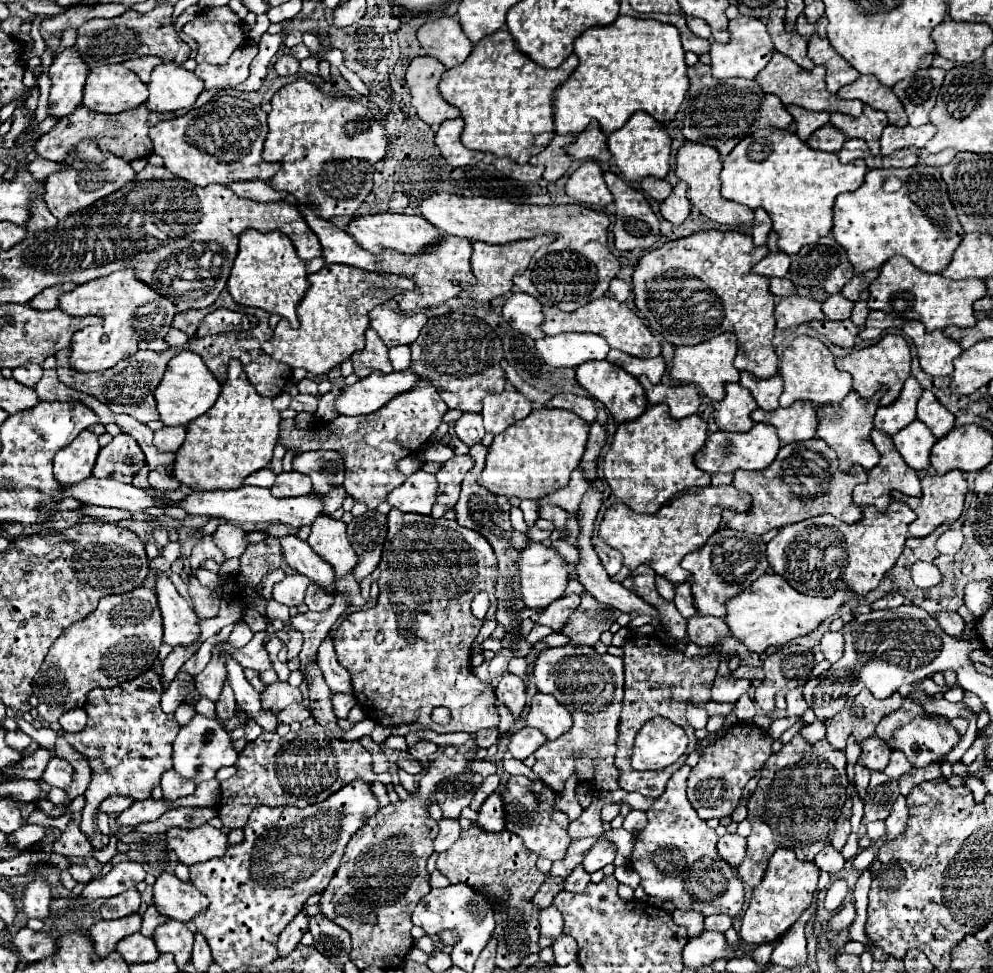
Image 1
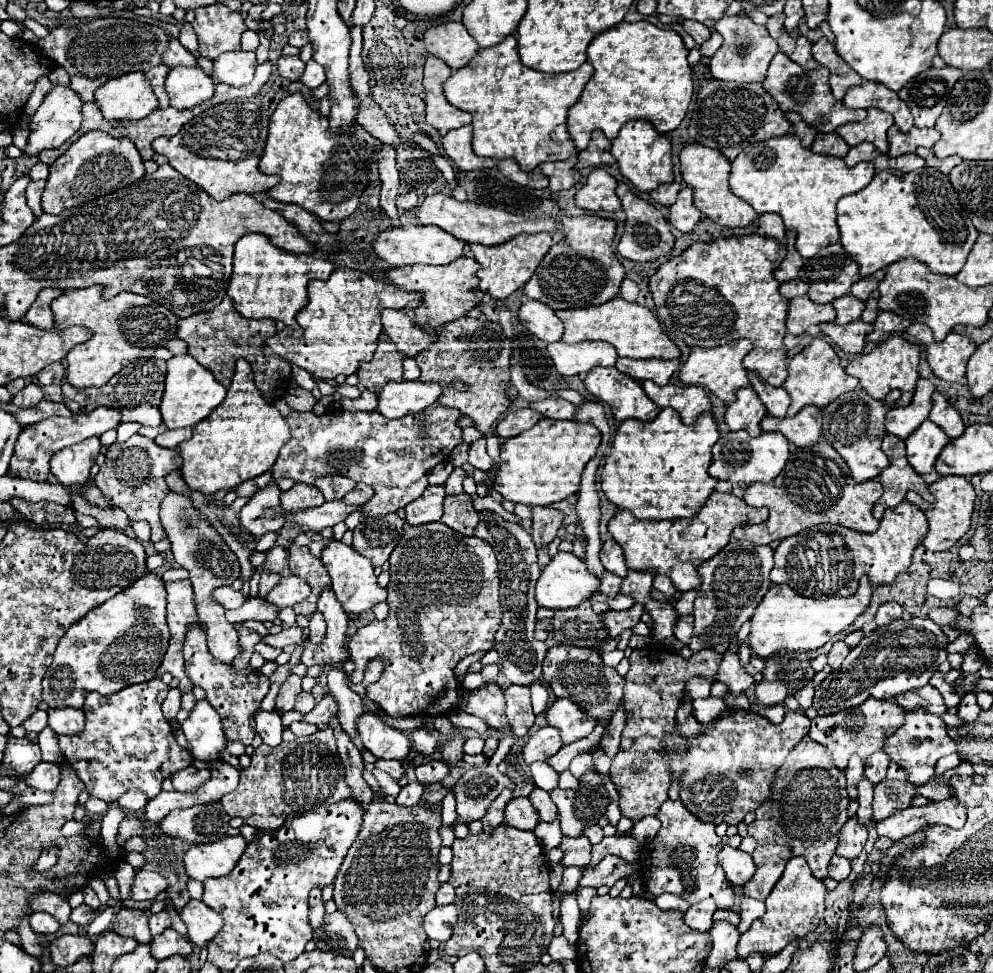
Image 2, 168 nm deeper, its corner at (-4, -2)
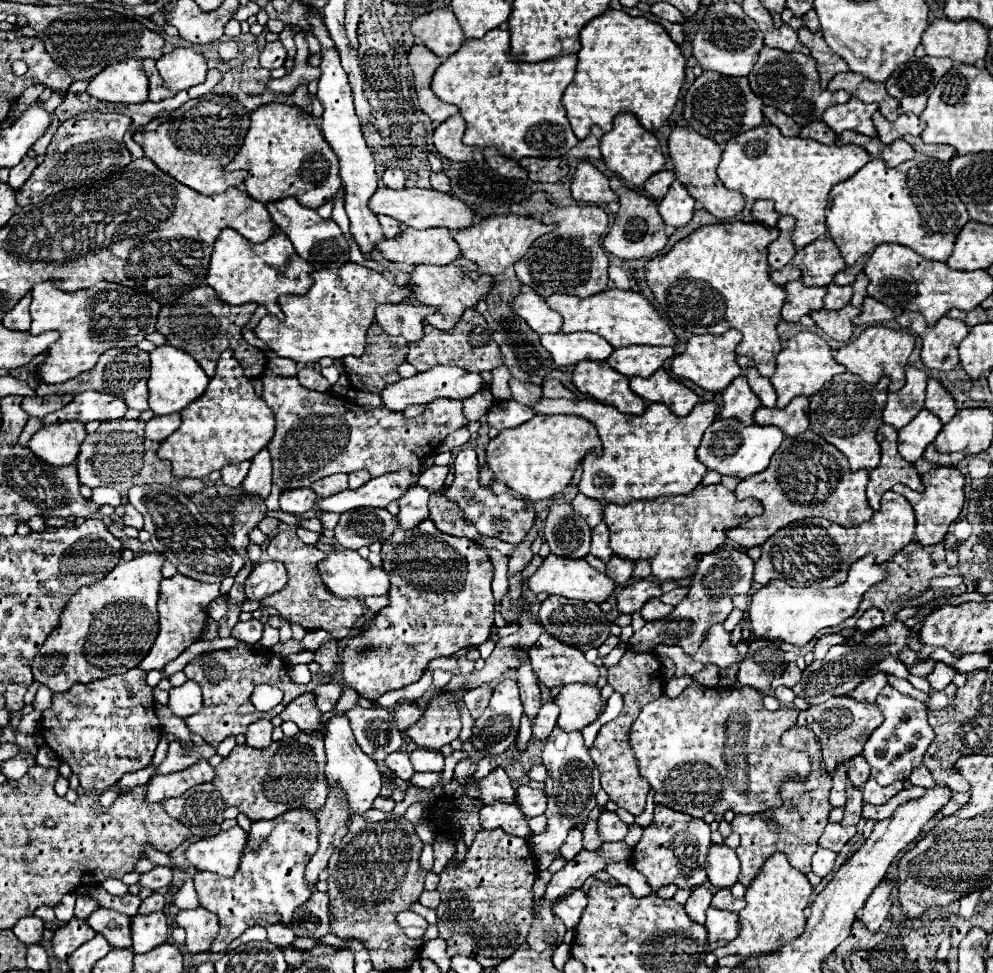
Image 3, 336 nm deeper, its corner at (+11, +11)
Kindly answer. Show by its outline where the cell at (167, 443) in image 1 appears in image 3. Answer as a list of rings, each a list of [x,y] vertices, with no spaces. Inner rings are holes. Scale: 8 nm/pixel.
[[[168,414],[168,416],[154,416],[146,422],[146,438],[162,442],[168,438],[176,428],[180,426],[180,414]]]

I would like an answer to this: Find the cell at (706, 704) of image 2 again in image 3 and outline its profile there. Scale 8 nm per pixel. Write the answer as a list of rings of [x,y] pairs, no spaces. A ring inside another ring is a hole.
[[[674,676],[674,678],[666,680],[666,684],[664,684],[664,694],[670,696],[670,698],[674,698],[674,696],[678,696],[684,688],[688,688],[692,682],[694,682],[694,680],[692,680],[690,676],[684,676],[684,678]]]

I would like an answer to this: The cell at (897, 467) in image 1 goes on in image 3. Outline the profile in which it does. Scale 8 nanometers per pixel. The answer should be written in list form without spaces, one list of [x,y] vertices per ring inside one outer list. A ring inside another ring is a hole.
[[[882,424],[876,432],[876,440],[882,446],[882,460],[874,470],[870,470],[870,482],[866,486],[866,496],[872,510],[880,508],[882,494],[886,490],[892,490],[892,486],[898,482],[910,486],[916,492],[924,490],[924,484],[916,468],[898,454],[896,438],[898,438],[896,428],[888,424]]]

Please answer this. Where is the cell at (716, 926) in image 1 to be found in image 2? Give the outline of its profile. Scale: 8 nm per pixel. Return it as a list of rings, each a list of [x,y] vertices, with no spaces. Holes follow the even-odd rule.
[[[719,909],[715,913],[715,921],[727,921],[731,925],[739,925],[741,917],[739,917],[739,913],[735,909]]]

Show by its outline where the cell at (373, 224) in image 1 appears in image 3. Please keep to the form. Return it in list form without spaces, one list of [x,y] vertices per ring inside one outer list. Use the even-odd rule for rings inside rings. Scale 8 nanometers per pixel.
[[[404,226],[402,232],[394,238],[384,238],[376,244],[376,248],[382,252],[382,256],[390,262],[406,262],[410,266],[428,262],[428,264],[448,264],[454,262],[460,256],[460,248],[456,246],[456,240],[452,238],[448,228],[424,228],[416,230],[410,226]]]

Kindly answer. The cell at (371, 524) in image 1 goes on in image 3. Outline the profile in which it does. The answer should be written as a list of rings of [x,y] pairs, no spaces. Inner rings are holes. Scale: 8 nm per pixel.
[[[356,508],[340,514],[334,538],[342,548],[358,550],[362,546],[388,540],[396,526],[396,516],[392,516],[386,508]]]

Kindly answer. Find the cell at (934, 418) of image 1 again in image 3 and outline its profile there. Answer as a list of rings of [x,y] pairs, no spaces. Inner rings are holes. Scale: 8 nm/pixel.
[[[934,378],[928,380],[924,406],[926,406],[934,416],[938,416],[938,418],[942,420],[942,424],[950,422],[950,418],[956,414],[956,404],[954,404],[952,396],[950,396],[950,394],[944,390],[944,386],[942,386],[938,380],[934,380]]]

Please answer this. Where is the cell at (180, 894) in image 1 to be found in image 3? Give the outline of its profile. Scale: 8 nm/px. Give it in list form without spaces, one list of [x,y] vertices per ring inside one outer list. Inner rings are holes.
[[[202,906],[194,910],[180,910],[176,914],[178,926],[186,930],[186,950],[190,954],[194,952],[206,952],[212,944],[212,938],[216,938],[218,930],[218,918],[210,910],[204,910]]]

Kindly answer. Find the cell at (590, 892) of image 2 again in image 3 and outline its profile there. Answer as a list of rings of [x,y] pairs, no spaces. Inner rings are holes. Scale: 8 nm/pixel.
[[[576,888],[568,894],[564,894],[562,898],[558,898],[552,906],[552,912],[556,918],[560,918],[564,922],[564,926],[568,930],[572,930],[576,926],[576,922],[580,920],[580,914],[584,912],[586,906],[586,892],[582,888]]]

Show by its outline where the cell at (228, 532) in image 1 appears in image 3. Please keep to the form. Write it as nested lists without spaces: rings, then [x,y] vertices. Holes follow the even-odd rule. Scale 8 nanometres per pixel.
[[[260,450],[256,454],[256,458],[252,458],[252,468],[248,472],[248,476],[242,482],[244,494],[250,498],[260,498],[266,500],[270,494],[270,486],[272,486],[272,466],[270,466],[270,454],[268,450]]]

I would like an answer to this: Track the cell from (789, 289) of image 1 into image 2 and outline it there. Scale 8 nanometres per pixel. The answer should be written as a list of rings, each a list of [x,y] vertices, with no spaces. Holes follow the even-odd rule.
[[[793,279],[793,281],[787,281],[781,285],[781,295],[787,297],[787,299],[793,299],[793,297],[799,297],[799,295],[807,295],[807,289],[809,285],[801,279]]]

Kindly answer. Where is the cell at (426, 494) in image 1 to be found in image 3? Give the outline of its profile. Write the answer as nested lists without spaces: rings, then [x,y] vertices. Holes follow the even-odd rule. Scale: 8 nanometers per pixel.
[[[412,486],[398,500],[398,506],[400,506],[398,524],[404,530],[414,528],[418,522],[422,522],[422,520],[428,518],[428,496],[430,496],[430,492],[426,488]]]

